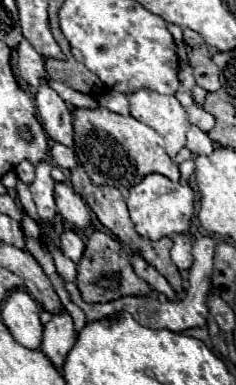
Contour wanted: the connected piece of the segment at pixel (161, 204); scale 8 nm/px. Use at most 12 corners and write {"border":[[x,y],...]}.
{"border":[[150,173],[128,191],[128,211],[152,241],[186,233],[194,193]]}

